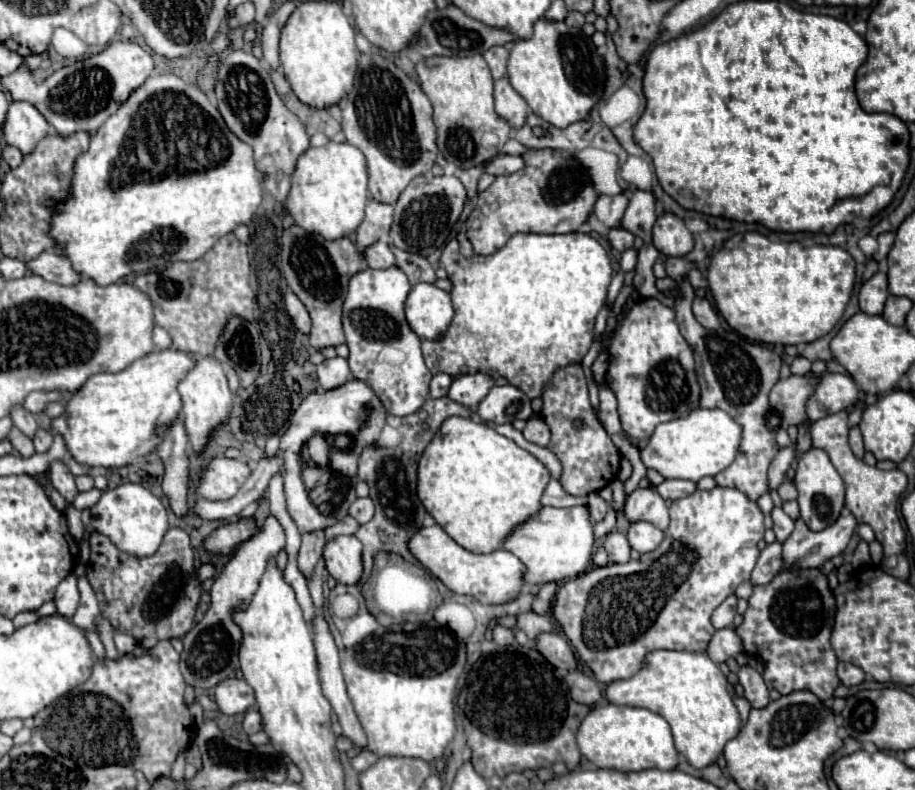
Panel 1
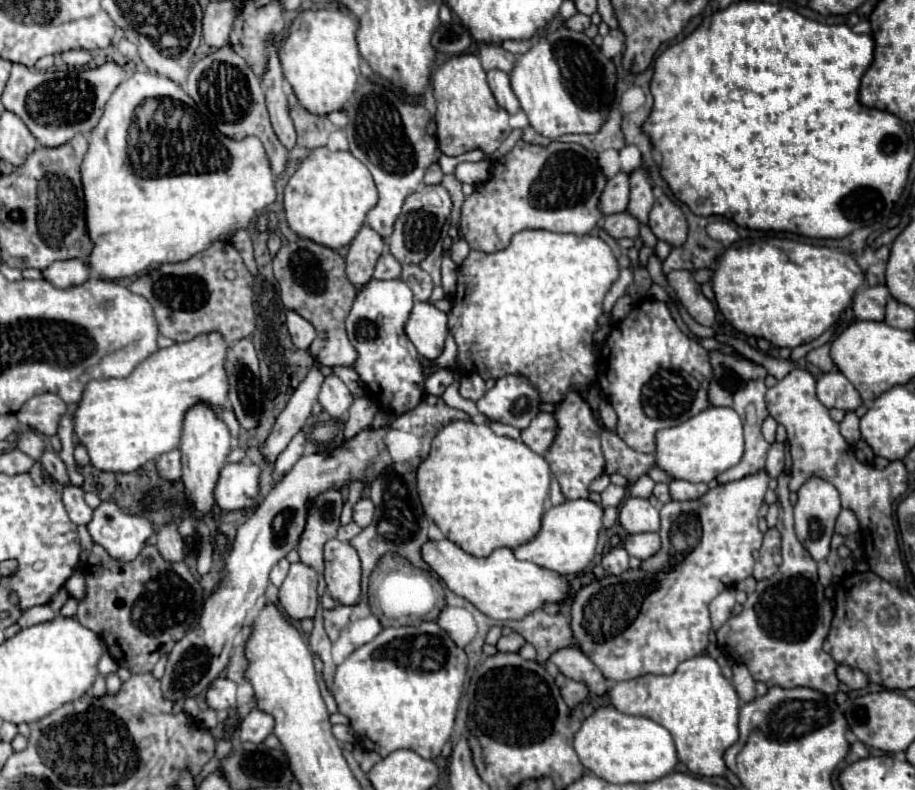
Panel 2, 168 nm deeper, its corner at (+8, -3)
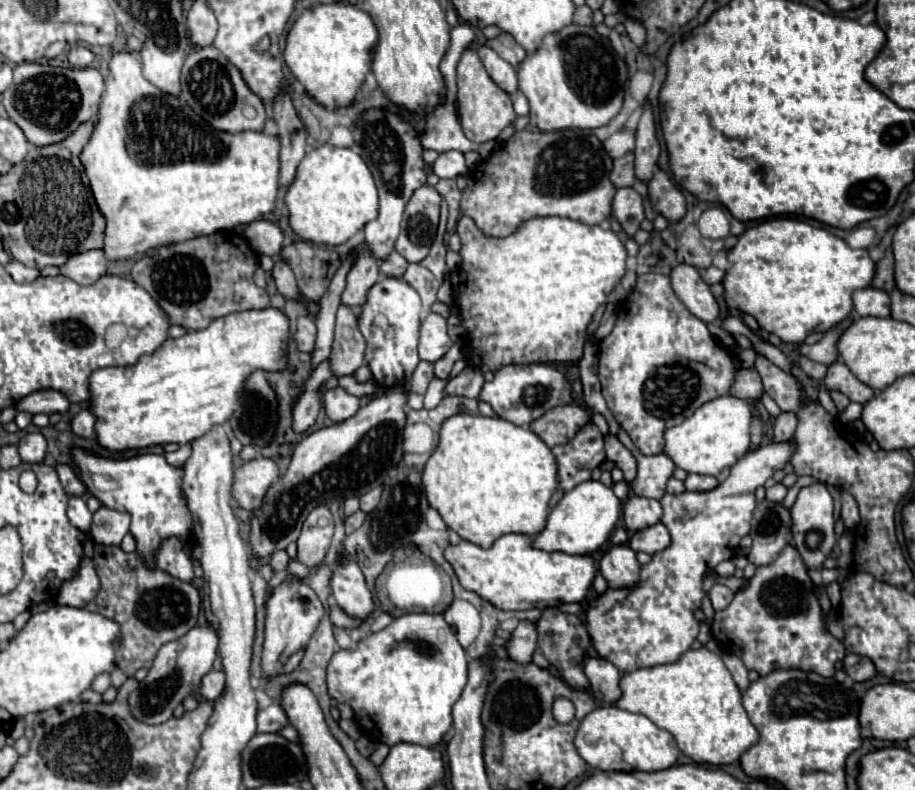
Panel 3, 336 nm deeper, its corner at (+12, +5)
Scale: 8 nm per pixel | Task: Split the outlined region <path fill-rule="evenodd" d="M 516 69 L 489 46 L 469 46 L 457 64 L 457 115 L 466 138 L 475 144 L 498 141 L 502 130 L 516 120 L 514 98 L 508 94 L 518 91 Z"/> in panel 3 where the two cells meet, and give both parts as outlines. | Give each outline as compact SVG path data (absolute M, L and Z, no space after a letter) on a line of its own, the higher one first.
M472 45L464 50L457 64L457 115L460 126L466 138L475 144L483 144L490 140L498 141L502 130L516 120L514 112L514 98L498 86L486 71L484 63L477 54L476 46Z
M476 46L477 54L480 60L484 63L486 71L490 75L490 78L501 86L502 90L505 90L508 94L515 94L518 91L518 78L516 75L516 69L513 68L509 62L502 59L495 50L489 48L489 46Z

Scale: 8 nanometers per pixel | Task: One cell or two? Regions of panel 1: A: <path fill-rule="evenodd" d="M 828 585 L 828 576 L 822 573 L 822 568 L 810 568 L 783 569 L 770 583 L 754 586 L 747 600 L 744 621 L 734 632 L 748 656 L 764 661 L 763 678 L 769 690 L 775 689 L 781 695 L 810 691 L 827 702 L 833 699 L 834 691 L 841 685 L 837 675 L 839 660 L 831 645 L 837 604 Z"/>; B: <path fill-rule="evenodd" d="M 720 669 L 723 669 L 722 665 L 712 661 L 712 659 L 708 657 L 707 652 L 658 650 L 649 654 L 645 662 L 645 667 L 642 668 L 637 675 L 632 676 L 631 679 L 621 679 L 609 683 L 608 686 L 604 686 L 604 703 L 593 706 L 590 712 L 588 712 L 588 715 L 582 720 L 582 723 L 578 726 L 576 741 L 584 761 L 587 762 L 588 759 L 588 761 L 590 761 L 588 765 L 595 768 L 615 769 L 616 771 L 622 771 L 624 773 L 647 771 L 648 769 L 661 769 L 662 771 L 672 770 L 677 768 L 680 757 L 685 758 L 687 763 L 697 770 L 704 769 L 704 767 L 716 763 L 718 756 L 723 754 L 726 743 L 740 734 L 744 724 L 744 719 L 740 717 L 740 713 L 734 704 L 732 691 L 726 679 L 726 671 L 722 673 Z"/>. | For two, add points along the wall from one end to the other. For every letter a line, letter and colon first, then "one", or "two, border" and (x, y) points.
A: one
B: two, border (604, 701), (648, 708), (653, 712), (657, 712), (669, 725), (675, 749), (680, 756)

